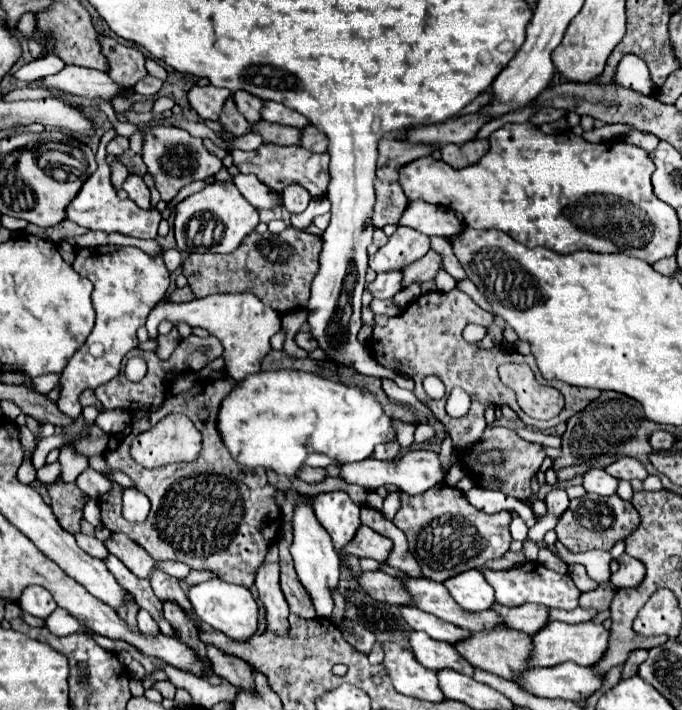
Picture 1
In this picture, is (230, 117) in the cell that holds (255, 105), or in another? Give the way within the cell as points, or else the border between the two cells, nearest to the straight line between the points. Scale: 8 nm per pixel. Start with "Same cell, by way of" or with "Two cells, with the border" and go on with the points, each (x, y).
Two cells, with the border (232, 97), (239, 112), (252, 125)

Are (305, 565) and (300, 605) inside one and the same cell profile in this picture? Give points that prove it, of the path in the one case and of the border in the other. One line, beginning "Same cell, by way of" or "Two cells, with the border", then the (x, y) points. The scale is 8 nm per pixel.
Two cells, with the border (291, 554), (297, 576), (305, 590), (309, 593), (318, 617)

